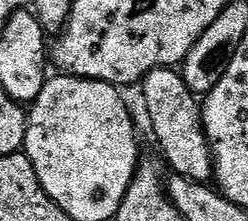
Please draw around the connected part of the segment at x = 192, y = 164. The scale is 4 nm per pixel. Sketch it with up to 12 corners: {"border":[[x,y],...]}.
{"border":[[175,67],[142,81],[148,124],[177,176],[208,184],[202,104]]}

